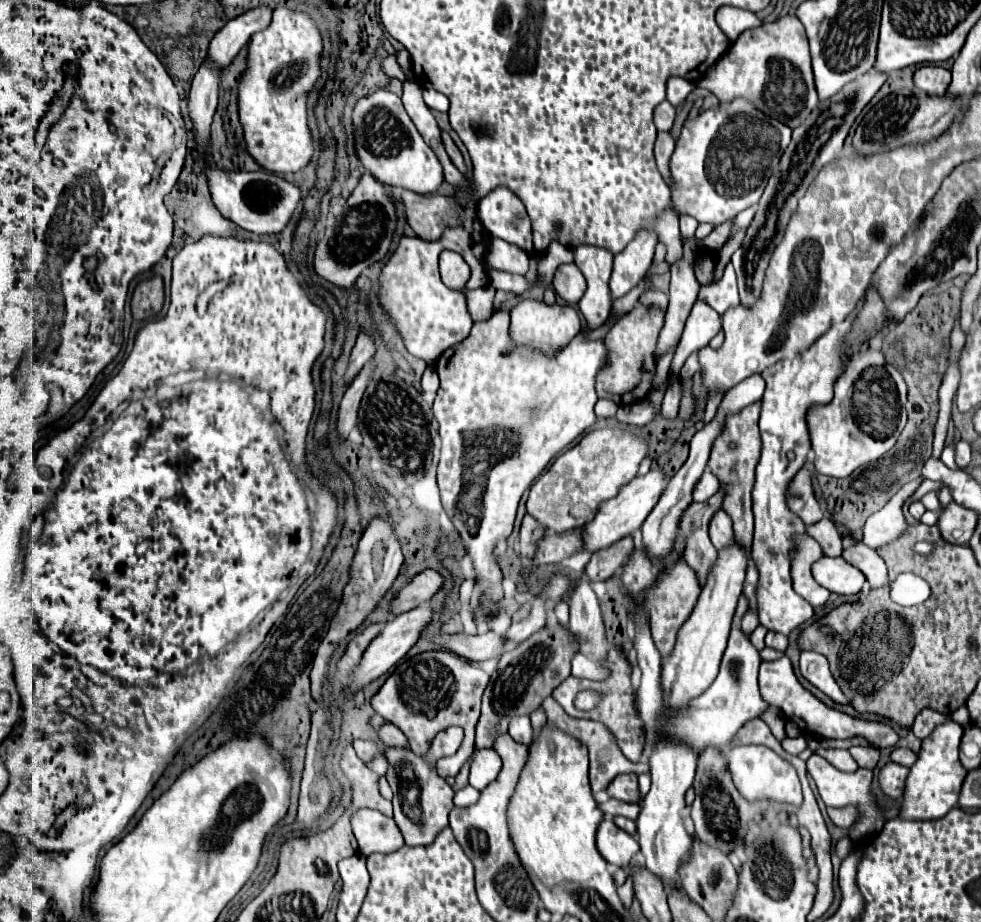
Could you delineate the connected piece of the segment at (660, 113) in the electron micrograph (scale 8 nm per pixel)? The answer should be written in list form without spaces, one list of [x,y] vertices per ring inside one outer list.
[[[662,101],[660,105],[656,105],[656,109],[654,109],[654,123],[656,123],[658,131],[670,131],[672,129],[674,107],[668,101]]]

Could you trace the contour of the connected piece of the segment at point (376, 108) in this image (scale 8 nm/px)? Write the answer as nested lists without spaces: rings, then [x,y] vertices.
[[[380,89],[358,101],[354,107],[354,133],[356,151],[362,159],[366,171],[370,171],[378,181],[392,187],[406,187],[410,191],[428,195],[438,191],[444,183],[442,165],[432,149],[424,143],[414,121],[408,117],[398,95]]]

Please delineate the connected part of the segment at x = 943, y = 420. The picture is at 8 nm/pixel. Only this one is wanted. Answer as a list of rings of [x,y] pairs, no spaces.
[[[950,365],[950,369],[948,369],[948,373],[946,373],[938,391],[939,413],[934,429],[932,451],[932,456],[936,458],[940,458],[945,447],[948,424],[952,419],[952,403],[954,403],[954,395],[956,395],[956,389],[958,389],[958,381],[960,381],[958,367]]]

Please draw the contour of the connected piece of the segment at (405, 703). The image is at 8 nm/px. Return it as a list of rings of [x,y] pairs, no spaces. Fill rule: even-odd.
[[[448,649],[426,651],[406,659],[396,667],[396,671],[372,697],[372,707],[376,713],[406,733],[410,749],[420,757],[428,753],[436,733],[452,725],[462,727],[466,735],[460,749],[452,756],[438,759],[436,763],[440,777],[456,777],[464,761],[468,761],[468,757],[474,753],[474,727],[480,717],[480,701],[488,681],[490,677],[480,667],[468,663]]]

